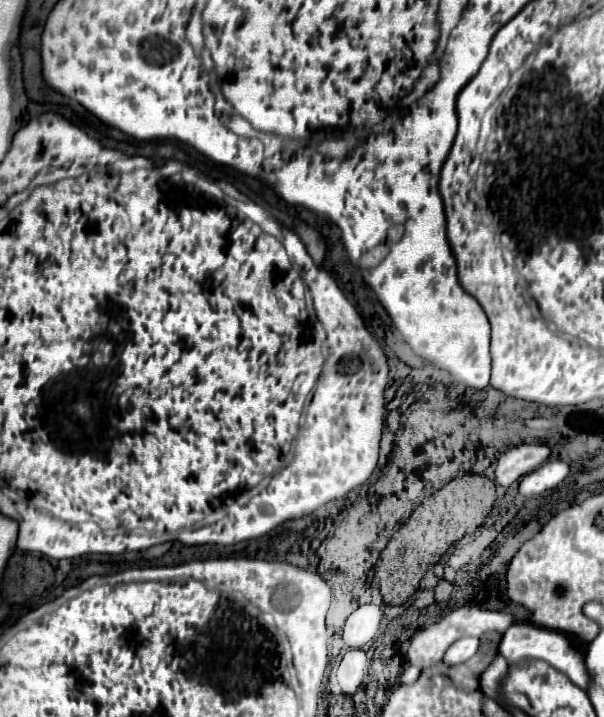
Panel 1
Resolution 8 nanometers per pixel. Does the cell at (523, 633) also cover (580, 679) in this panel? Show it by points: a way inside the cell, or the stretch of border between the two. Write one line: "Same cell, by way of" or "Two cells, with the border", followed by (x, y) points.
Same cell, by way of (526, 630), (542, 649), (568, 660)

